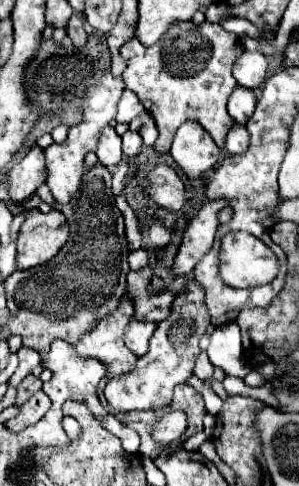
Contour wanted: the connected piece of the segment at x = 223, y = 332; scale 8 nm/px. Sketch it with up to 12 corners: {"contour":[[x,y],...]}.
{"contour":[[235,322],[215,328],[207,354],[229,376],[245,378]]}

